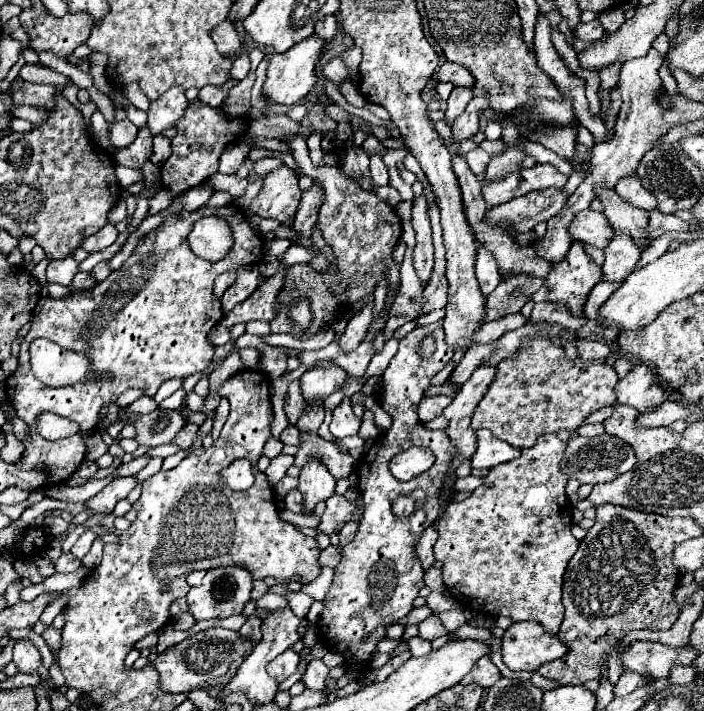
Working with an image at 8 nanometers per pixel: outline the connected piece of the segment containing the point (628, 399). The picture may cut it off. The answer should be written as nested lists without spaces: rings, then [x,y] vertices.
[[[634,365],[628,375],[618,381],[616,395],[618,403],[630,405],[640,413],[654,409],[666,401],[666,393],[660,389],[654,373],[646,365]]]

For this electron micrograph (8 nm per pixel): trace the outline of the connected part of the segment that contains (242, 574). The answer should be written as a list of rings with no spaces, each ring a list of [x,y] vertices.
[[[216,567],[210,569],[200,587],[192,587],[186,595],[188,611],[196,621],[202,619],[224,619],[230,615],[240,615],[252,593],[252,575],[240,567]]]

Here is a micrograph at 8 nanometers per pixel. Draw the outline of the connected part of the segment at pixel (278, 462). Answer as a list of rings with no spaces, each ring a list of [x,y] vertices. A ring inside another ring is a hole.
[[[278,455],[276,459],[272,459],[270,467],[268,467],[264,473],[268,475],[270,483],[276,485],[276,483],[286,475],[286,469],[288,469],[292,463],[294,463],[294,457],[292,457],[292,455]]]

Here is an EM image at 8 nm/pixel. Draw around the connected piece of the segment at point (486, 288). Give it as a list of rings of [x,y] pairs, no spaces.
[[[480,247],[478,249],[478,255],[476,255],[476,279],[480,283],[480,289],[482,293],[488,297],[500,283],[500,273],[498,273],[498,267],[496,267],[496,261],[494,261],[494,255],[486,249],[486,247]]]

